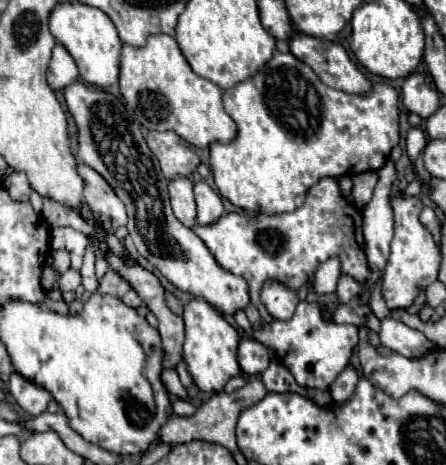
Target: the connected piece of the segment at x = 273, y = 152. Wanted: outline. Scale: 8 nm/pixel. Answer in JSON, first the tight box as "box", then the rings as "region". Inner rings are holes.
{"box":[209,51,399,213],"region":[[[275,51],[271,61],[253,77],[223,91],[223,105],[227,115],[237,123],[237,135],[231,143],[211,143],[209,165],[219,193],[233,205],[259,211],[283,213],[297,209],[307,187],[323,177],[359,175],[377,171],[389,159],[391,149],[399,143],[399,93],[387,83],[373,83],[367,95],[351,95],[327,87],[309,65],[291,53]]]}

